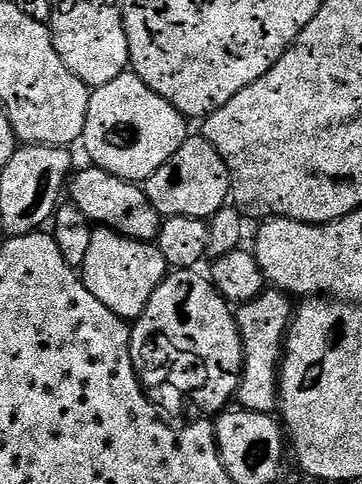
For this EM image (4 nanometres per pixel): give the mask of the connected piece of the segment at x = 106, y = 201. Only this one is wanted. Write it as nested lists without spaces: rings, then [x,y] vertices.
[[[87,168],[81,173],[79,170],[71,178],[71,204],[82,210],[93,226],[112,229],[116,233],[121,233],[123,237],[135,241],[155,242],[160,236],[162,218],[158,211],[154,211],[150,199],[146,199],[143,188],[139,184],[110,175],[105,169]]]

